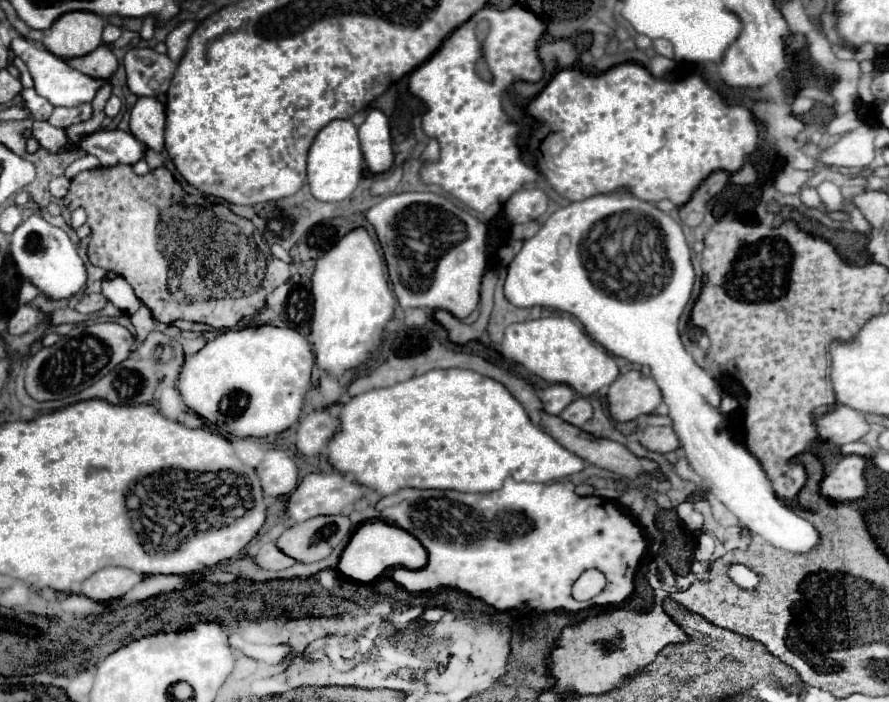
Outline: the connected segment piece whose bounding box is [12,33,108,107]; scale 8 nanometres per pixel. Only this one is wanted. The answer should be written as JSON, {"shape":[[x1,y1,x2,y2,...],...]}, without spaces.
{"shape":[[18,33,12,35,12,51,26,63,30,75,34,77,34,89,38,95,46,97,52,105,60,105,60,107,78,107,82,103,90,103,94,99,94,95,98,93,98,89,102,85,106,85,108,81,102,81,102,79,94,79,86,73,80,73,72,67,66,65,64,59,52,55,48,49,36,45,34,41,28,41,24,37,20,37]]}

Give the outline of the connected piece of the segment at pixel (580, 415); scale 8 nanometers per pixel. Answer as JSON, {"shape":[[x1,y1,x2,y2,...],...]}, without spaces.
{"shape":[[584,397,574,399,574,401,560,413,560,419,564,419,564,421,570,423,570,425,576,425,576,427,582,427,590,417,592,417,592,405,590,405,590,401,584,399]]}

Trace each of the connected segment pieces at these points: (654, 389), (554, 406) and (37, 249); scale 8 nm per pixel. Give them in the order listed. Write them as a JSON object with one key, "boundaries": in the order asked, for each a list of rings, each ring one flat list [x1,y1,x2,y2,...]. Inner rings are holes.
{"boundaries":[[[632,369,608,387,606,399,612,419,624,423,654,413,662,401,662,393,652,377,644,377,640,371]],[[550,385,540,393,544,411,550,415,558,415,572,399,574,399,574,391,568,385]],[[30,215,24,223,18,225,18,229,12,233,10,253,18,265,20,275,48,299,70,299,86,287,88,273,84,261,76,251,76,245,62,229,50,225,40,215]]]}

